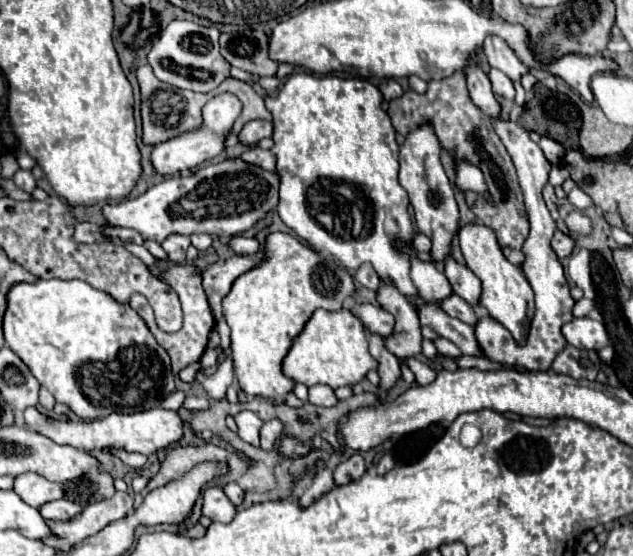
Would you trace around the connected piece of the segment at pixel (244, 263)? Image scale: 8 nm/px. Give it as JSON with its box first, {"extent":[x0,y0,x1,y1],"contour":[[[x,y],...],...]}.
{"extent":[202,256,254,320],"contour":[[[232,256],[228,260],[214,262],[206,270],[202,270],[202,286],[206,290],[208,304],[210,304],[216,320],[222,318],[220,302],[230,292],[232,282],[250,268],[254,268],[254,260],[250,260],[248,256]]]}

